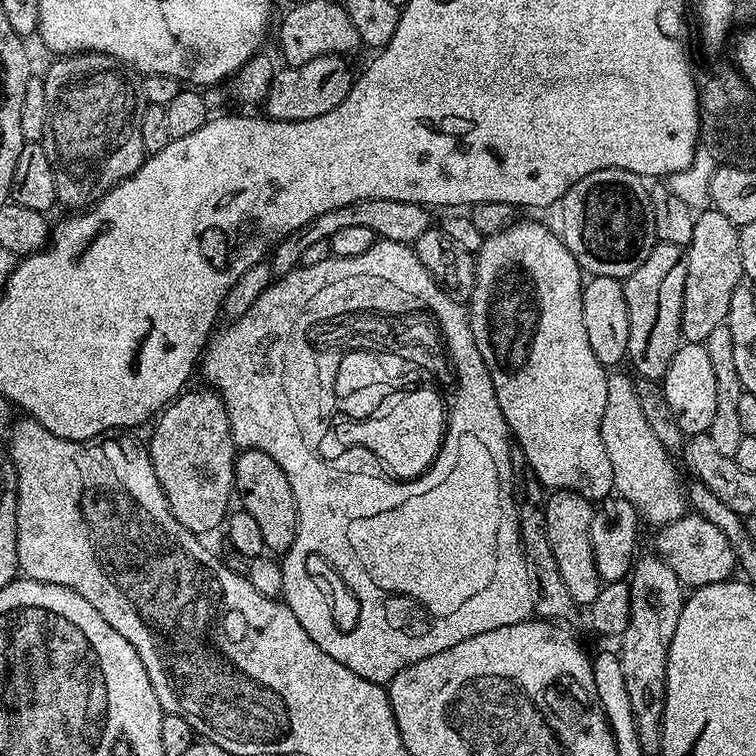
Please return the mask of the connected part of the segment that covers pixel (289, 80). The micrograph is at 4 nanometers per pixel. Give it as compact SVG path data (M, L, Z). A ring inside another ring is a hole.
M340 54L319 56L305 64L285 67L284 73L276 74L268 97L262 104L267 119L305 120L318 118L318 114L326 114L326 110L334 110L334 106L338 106L338 102L342 102L352 89L354 79L354 71L344 59Z

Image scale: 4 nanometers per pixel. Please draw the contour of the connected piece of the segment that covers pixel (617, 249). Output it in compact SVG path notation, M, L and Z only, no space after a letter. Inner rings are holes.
M621 168L586 174L586 178L578 181L559 201L559 208L563 242L581 269L592 276L627 278L646 262L650 250L658 242L649 185Z

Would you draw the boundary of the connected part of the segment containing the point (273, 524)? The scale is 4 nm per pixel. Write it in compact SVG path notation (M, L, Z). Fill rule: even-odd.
M245 448L236 458L235 495L239 507L258 522L262 533L262 542L269 553L283 554L292 549L296 537L296 527L300 525L300 515L294 502L294 490L290 490L290 482L286 482L286 474L282 474L282 466L257 448Z

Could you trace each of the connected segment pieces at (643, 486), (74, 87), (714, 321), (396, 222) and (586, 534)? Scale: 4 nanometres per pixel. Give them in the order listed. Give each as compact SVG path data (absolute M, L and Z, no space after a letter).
M620 370L615 372L607 380L606 407L600 431L611 466L613 491L630 501L645 523L650 522L654 527L661 528L687 515L688 502L683 487L680 488L676 470L670 462L671 455L655 437L654 430L643 417L635 381L620 373Z
M101 52L64 54L43 73L47 108L42 143L54 170L56 198L68 210L87 210L114 185L136 175L146 159L142 146L142 84L135 68Z
M704 210L696 216L694 238L686 246L686 286L682 298L680 335L687 343L703 344L714 326L725 323L730 298L745 279L742 270L742 249L738 247L739 227L715 210Z
M390 198L359 200L345 208L330 210L311 220L306 227L299 228L297 232L291 232L273 247L270 253L271 275L279 278L293 272L300 267L302 250L306 250L306 246L331 241L332 236L338 234L338 230L342 230L342 226L366 226L366 230L370 230L381 240L393 240L409 246L415 245L416 239L430 227L428 212L429 209L425 205L414 202L398 202Z
M553 491L548 496L546 506L546 534L550 538L550 550L554 554L554 562L558 562L558 574L562 574L562 582L566 582L566 590L570 590L570 598L577 606L587 606L598 598L602 581L594 566L594 546L590 546L590 522L594 511L593 501L587 500L576 492Z

